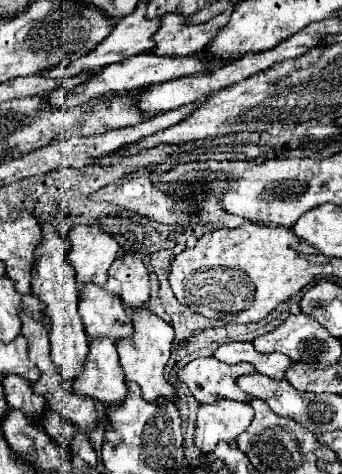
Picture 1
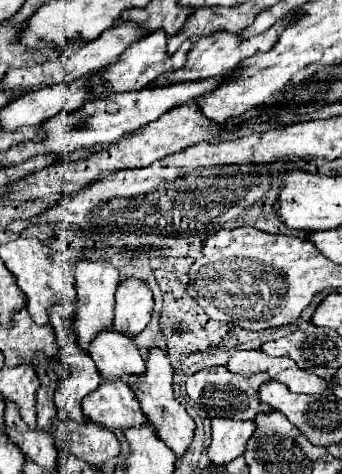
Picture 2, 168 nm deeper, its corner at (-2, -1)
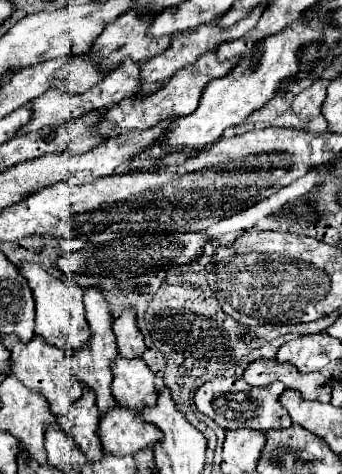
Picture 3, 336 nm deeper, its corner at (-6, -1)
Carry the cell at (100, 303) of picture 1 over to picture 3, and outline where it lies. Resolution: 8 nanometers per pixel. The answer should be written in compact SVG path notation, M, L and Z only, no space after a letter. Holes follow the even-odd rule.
M116 357L110 367L114 373L112 395L120 405L140 411L142 407L156 403L154 373L142 357Z

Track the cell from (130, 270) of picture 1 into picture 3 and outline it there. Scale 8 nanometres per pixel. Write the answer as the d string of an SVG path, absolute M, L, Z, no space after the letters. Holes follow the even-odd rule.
M126 307L112 325L120 357L140 357L144 351L144 335L136 323L136 309Z

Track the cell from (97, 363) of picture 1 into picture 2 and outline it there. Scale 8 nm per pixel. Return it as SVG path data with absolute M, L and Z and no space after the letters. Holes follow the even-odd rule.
M102 381L102 385L86 395L82 411L88 421L108 431L126 431L146 423L140 403L124 381Z

